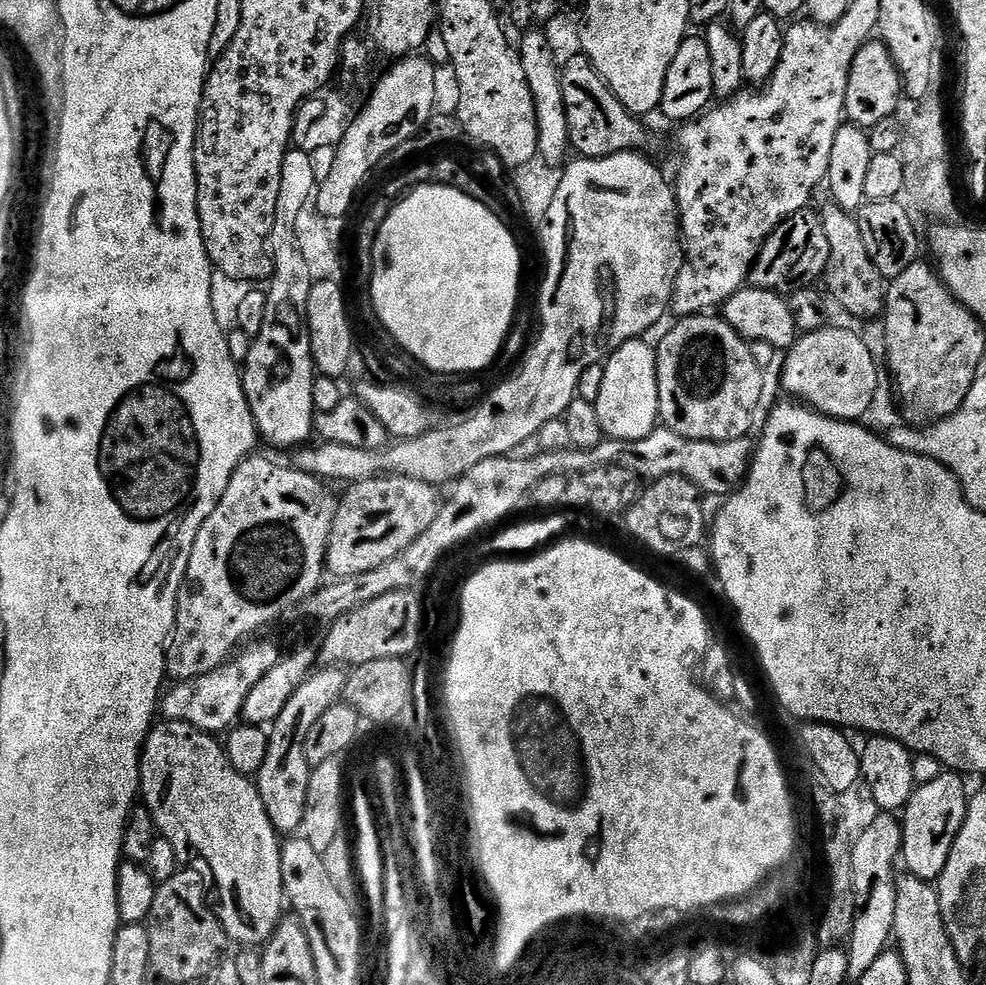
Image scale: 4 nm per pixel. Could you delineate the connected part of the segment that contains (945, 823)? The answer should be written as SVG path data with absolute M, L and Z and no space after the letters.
M945 772L934 781L919 785L903 809L902 860L906 862L905 869L920 880L937 881L950 858L950 850L968 812L968 789L963 780L961 773Z

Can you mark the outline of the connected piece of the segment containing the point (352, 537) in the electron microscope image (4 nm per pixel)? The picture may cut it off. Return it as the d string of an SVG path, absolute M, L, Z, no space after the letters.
M381 474L372 480L357 480L349 488L352 489L345 494L344 500L342 496L339 501L328 539L326 568L329 573L336 572L332 574L340 578L374 570L382 566L385 560L393 560L399 552L405 552L440 513L442 496L436 493L437 485L427 480L406 478L402 474Z

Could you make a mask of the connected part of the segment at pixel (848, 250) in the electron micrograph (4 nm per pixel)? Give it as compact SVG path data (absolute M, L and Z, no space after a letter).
M835 206L823 209L826 242L830 242L830 258L822 277L822 284L828 287L827 295L837 300L846 311L860 320L883 317L886 299L886 279L870 258L866 250L859 221L851 212Z

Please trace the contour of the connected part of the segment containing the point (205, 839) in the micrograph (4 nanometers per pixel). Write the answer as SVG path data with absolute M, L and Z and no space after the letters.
M164 720L160 723L157 723L149 732L147 742L144 744L144 750L141 752L140 780L143 801L151 811L159 835L171 845L173 853L181 863L186 864L191 861L189 860L190 851L198 854L202 859L208 862L206 872L210 877L211 887L214 889L214 892L214 887L216 887L216 892L220 895L220 904L218 900L218 903L215 905L216 915L220 917L220 921L226 930L229 941L236 943L237 940L237 945L240 946L264 946L268 943L273 934L275 934L276 928L285 915L286 897L282 878L282 858L280 850L282 842L267 813L267 808L264 806L258 787L247 775L242 774L235 768L228 756L227 749L221 743L219 745L215 741L217 739L211 733L203 732L188 723L180 721Z

